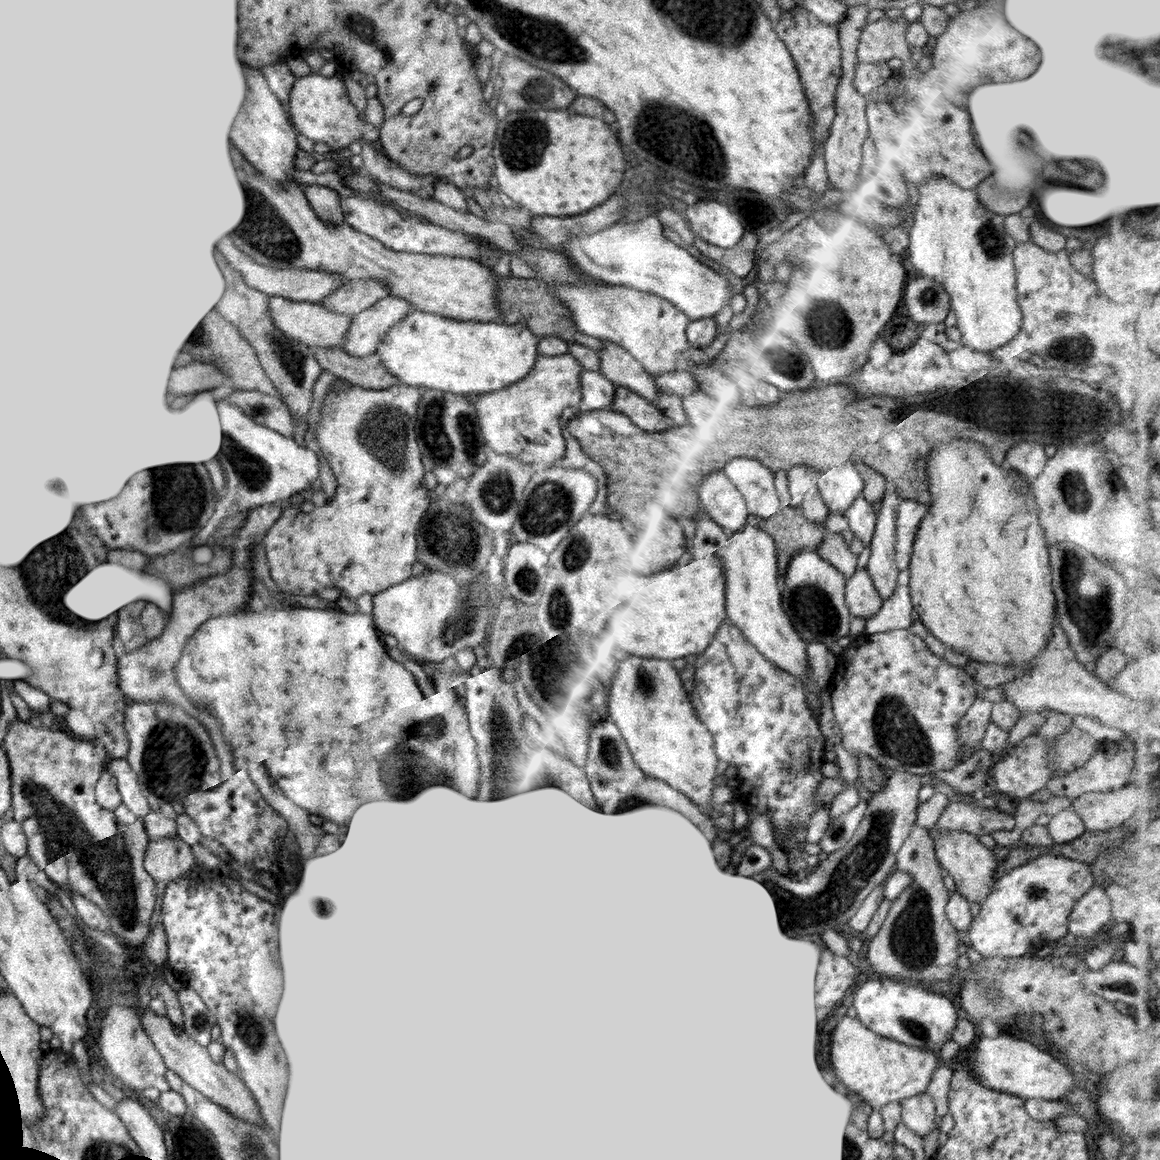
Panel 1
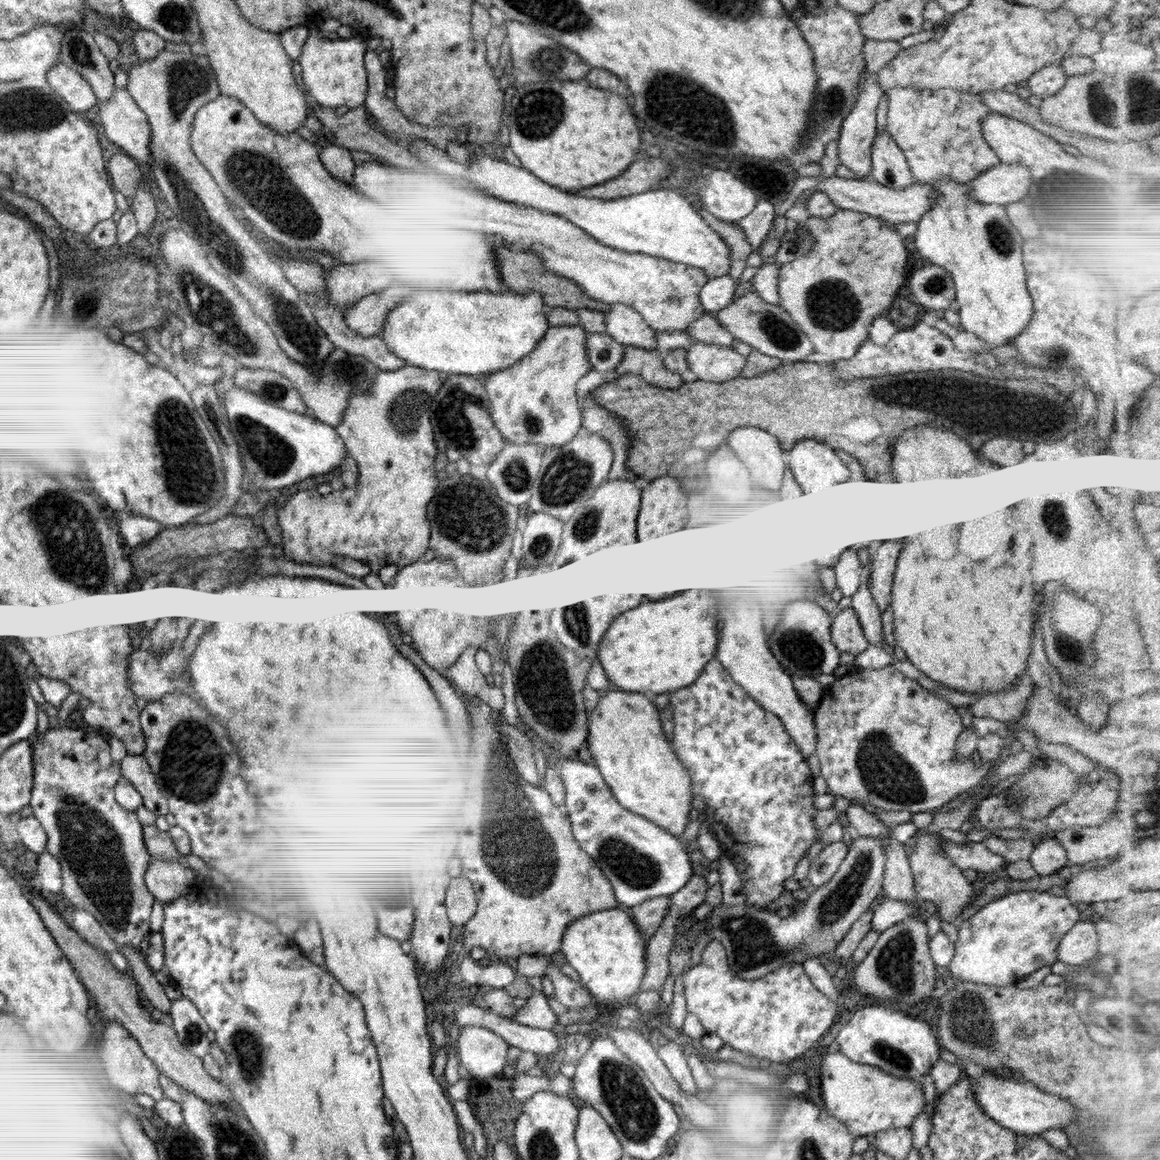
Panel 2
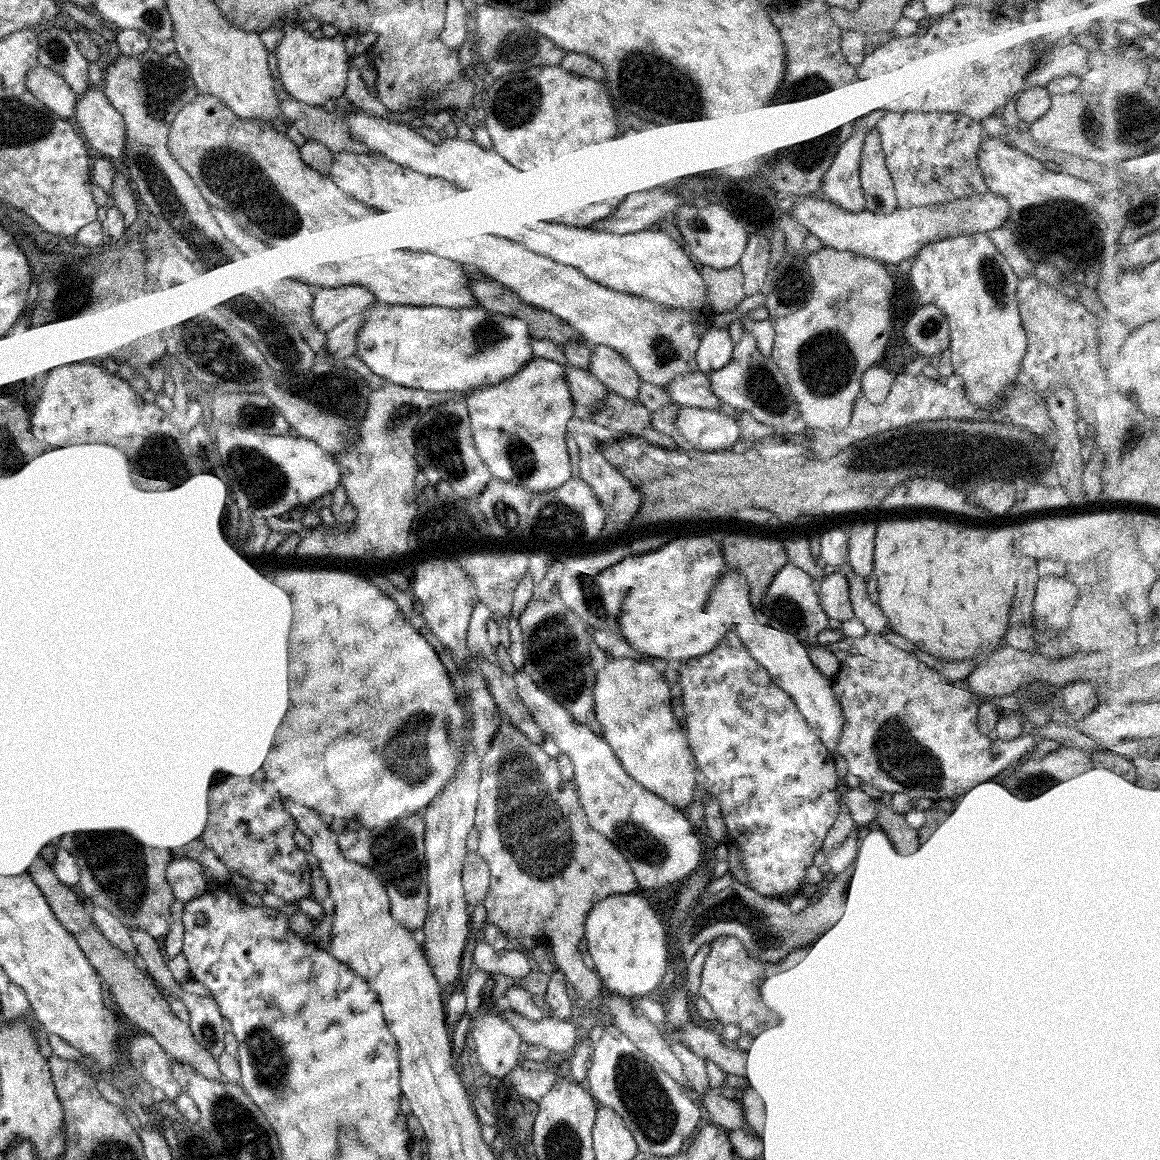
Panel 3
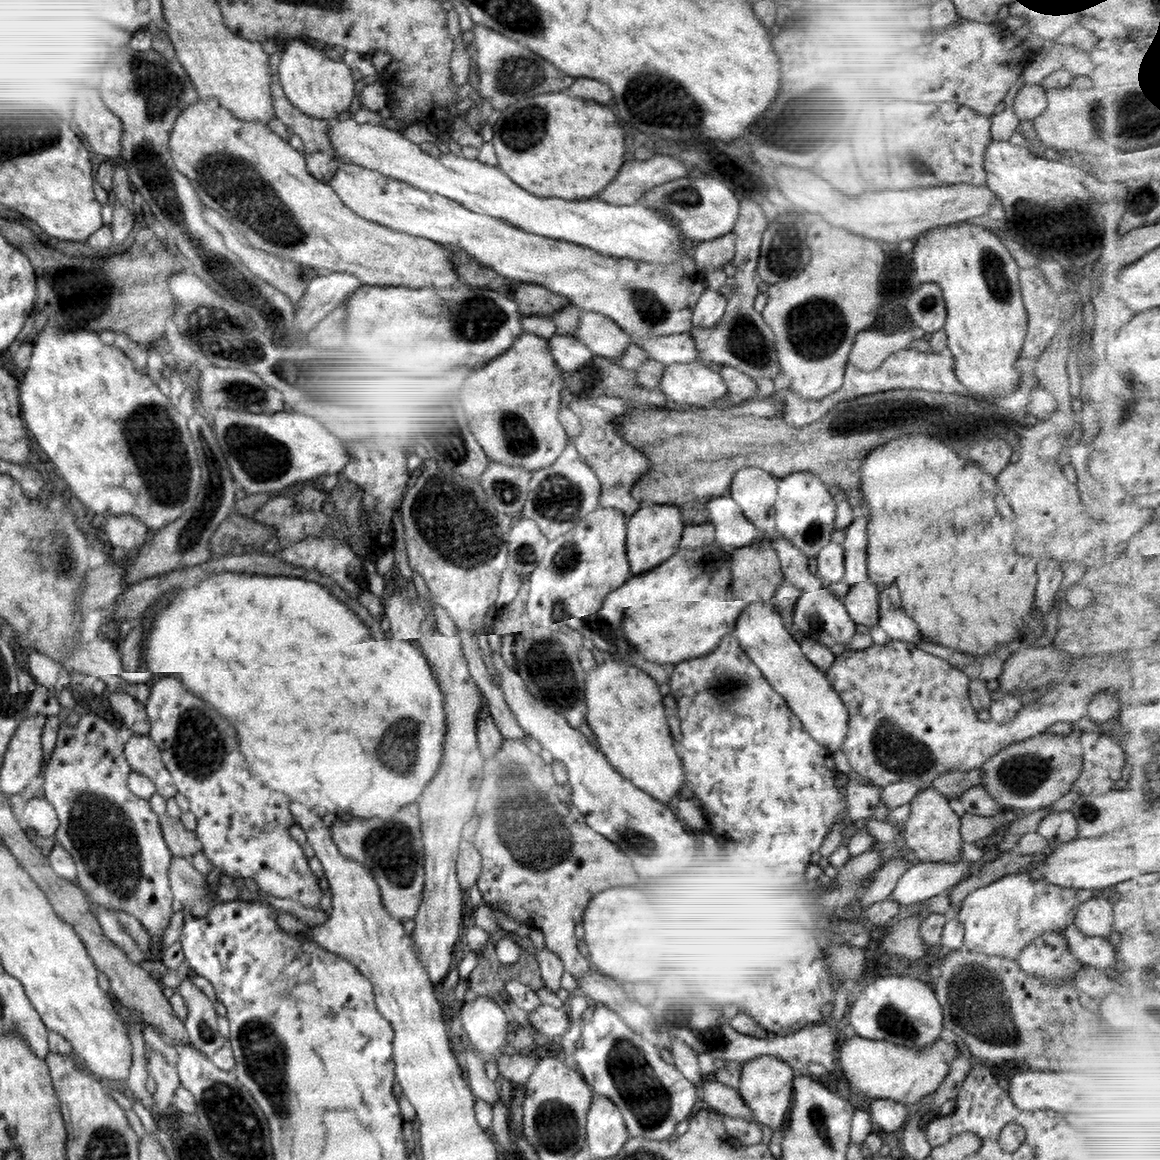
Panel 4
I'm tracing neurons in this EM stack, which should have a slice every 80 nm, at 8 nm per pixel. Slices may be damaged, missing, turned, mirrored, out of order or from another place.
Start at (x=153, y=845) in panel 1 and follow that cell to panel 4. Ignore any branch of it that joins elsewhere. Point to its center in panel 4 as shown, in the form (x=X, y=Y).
(x=187, y=885)

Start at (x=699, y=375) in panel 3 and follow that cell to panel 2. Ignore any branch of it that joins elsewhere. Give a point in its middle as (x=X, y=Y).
(x=706, y=329)

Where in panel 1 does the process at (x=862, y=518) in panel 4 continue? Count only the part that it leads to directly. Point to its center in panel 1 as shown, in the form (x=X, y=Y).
(x=909, y=514)

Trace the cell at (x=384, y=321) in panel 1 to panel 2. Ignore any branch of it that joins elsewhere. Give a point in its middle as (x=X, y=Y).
(x=367, y=317)

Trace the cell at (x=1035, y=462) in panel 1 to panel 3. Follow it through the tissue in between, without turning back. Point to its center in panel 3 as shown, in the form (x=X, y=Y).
(x=998, y=497)

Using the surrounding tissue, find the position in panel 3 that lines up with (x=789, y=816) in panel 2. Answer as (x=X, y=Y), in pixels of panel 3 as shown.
(x=804, y=797)

